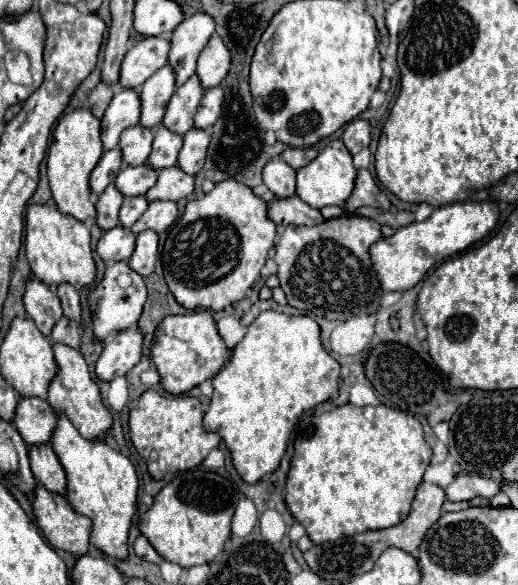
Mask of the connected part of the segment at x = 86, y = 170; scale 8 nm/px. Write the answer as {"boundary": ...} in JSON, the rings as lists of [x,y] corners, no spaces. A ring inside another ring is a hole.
{"boundary":[[[75,110],[71,114],[65,114],[53,132],[53,144],[49,146],[47,156],[47,176],[53,192],[53,200],[61,214],[73,216],[79,222],[85,222],[87,218],[97,216],[97,208],[91,202],[91,186],[89,176],[97,162],[103,156],[103,142],[101,142],[101,126],[95,116],[91,116],[89,110]]]}

